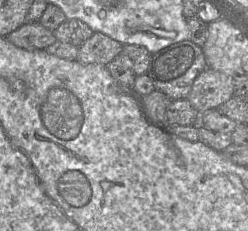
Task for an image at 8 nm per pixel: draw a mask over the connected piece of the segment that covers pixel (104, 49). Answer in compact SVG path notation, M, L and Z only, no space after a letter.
M95 32L80 47L75 60L81 64L108 65L123 49L123 44L111 37Z

